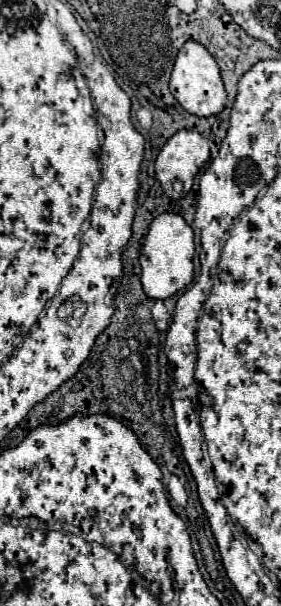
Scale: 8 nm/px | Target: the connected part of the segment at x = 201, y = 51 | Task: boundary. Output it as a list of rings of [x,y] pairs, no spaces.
[[[188,40],[176,60],[174,60],[174,68],[172,68],[172,78],[170,78],[170,92],[174,94],[174,98],[182,104],[182,108],[194,116],[212,116],[222,112],[222,108],[226,106],[226,90],[220,78],[220,68],[216,64],[216,60],[210,56],[210,52],[196,40]]]

